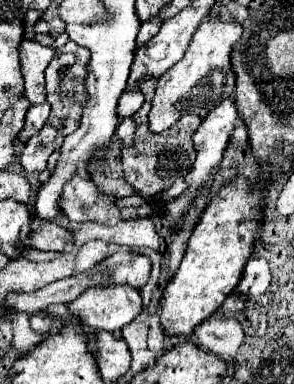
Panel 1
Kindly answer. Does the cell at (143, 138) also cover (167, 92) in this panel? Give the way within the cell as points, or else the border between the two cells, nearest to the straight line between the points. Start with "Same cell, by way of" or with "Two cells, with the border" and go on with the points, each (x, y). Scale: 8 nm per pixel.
Two cells, with the border (158, 77), (158, 85), (156, 86), (151, 110), (148, 114), (148, 126), (152, 132), (165, 132), (186, 114), (195, 114), (202, 119)

